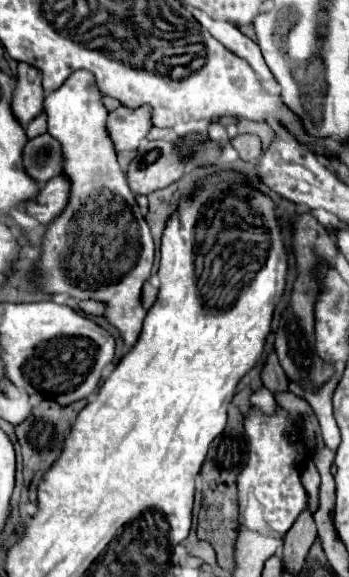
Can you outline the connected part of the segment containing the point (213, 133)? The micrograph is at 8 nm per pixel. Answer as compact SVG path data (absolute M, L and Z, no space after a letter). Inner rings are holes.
M212 120L210 124L208 124L208 136L214 140L214 142L218 142L218 144L228 144L228 134L226 134L226 128L218 122L218 120Z

